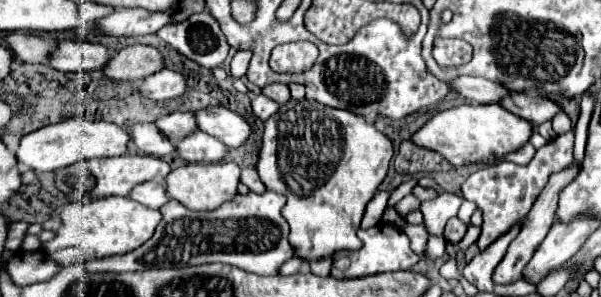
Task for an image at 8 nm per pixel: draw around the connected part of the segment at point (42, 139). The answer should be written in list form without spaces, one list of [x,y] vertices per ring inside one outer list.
[[[67,118],[59,124],[39,128],[25,134],[17,148],[17,160],[35,172],[53,172],[75,164],[79,160],[101,158],[101,156],[123,156],[129,152],[131,134],[111,122],[89,122],[85,118]]]

